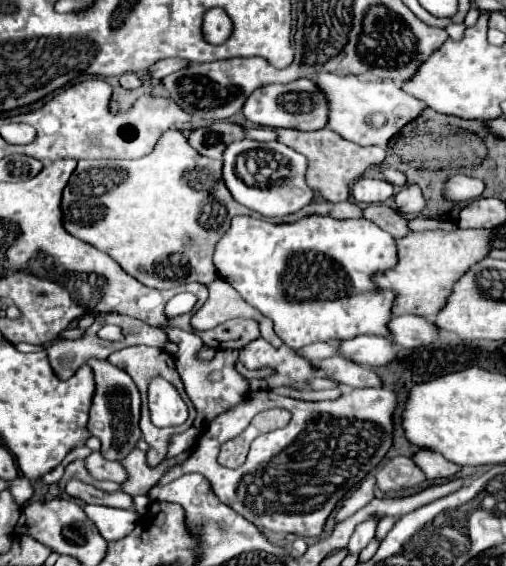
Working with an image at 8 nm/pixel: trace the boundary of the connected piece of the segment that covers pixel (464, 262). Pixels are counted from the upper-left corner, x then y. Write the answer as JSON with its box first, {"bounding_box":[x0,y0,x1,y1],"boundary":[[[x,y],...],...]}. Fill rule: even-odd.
{"bounding_box":[374,230,490,318],"boundary":[[[422,230],[408,232],[396,240],[398,264],[386,272],[374,274],[374,284],[382,290],[394,290],[396,300],[392,316],[416,314],[424,318],[436,316],[444,306],[454,280],[458,280],[470,266],[486,258],[490,252],[490,230]]]}

